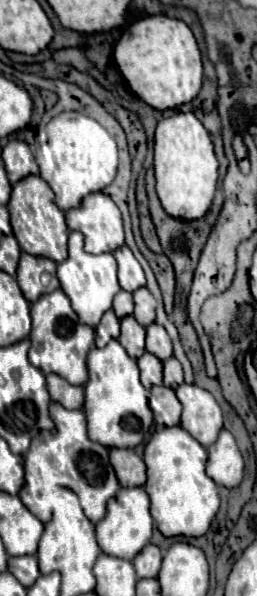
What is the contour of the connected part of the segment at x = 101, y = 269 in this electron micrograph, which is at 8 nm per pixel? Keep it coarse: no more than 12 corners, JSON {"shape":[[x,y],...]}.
{"shape":[[72,231],[58,281],[78,319],[96,327],[120,291],[114,255],[84,251]]}

